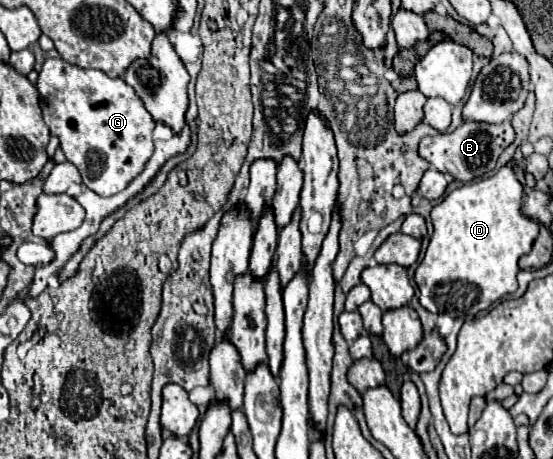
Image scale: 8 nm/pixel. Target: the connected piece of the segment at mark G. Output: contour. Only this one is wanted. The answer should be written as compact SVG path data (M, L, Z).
M48 57L44 59L36 89L44 123L58 137L66 161L78 167L88 189L110 197L142 171L154 151L154 119L122 77L108 77L100 69L82 69L60 57Z

